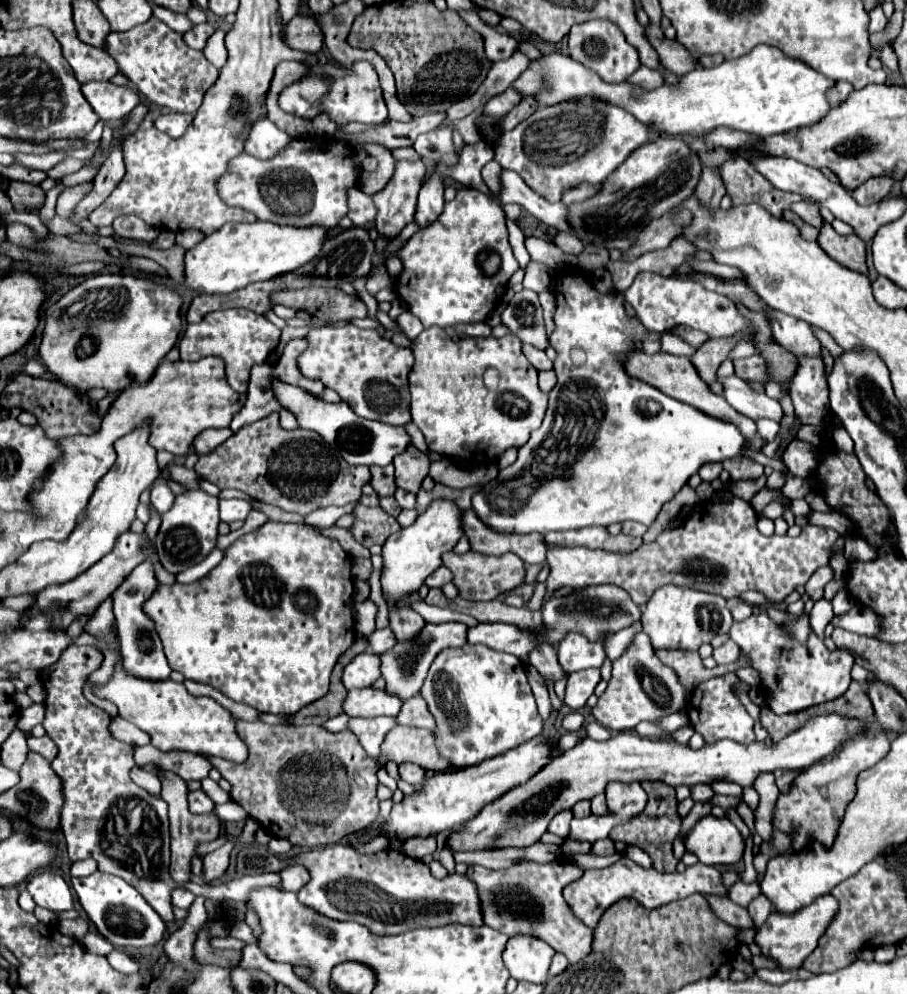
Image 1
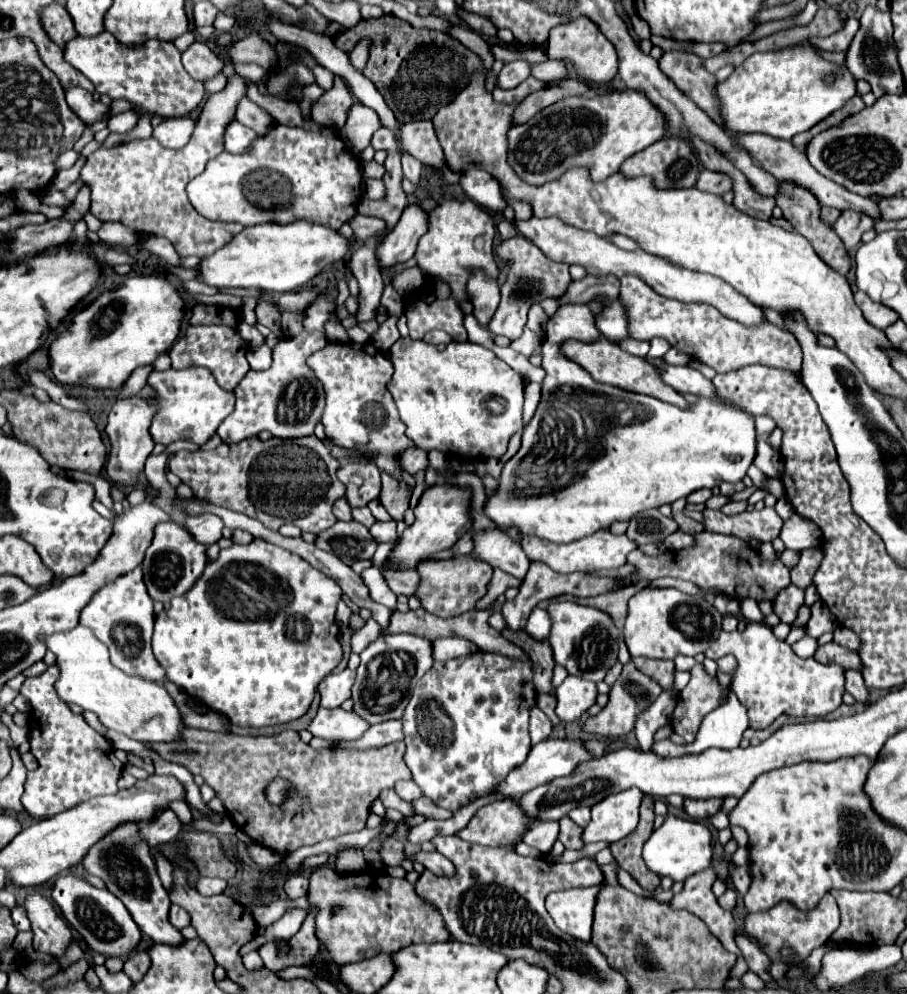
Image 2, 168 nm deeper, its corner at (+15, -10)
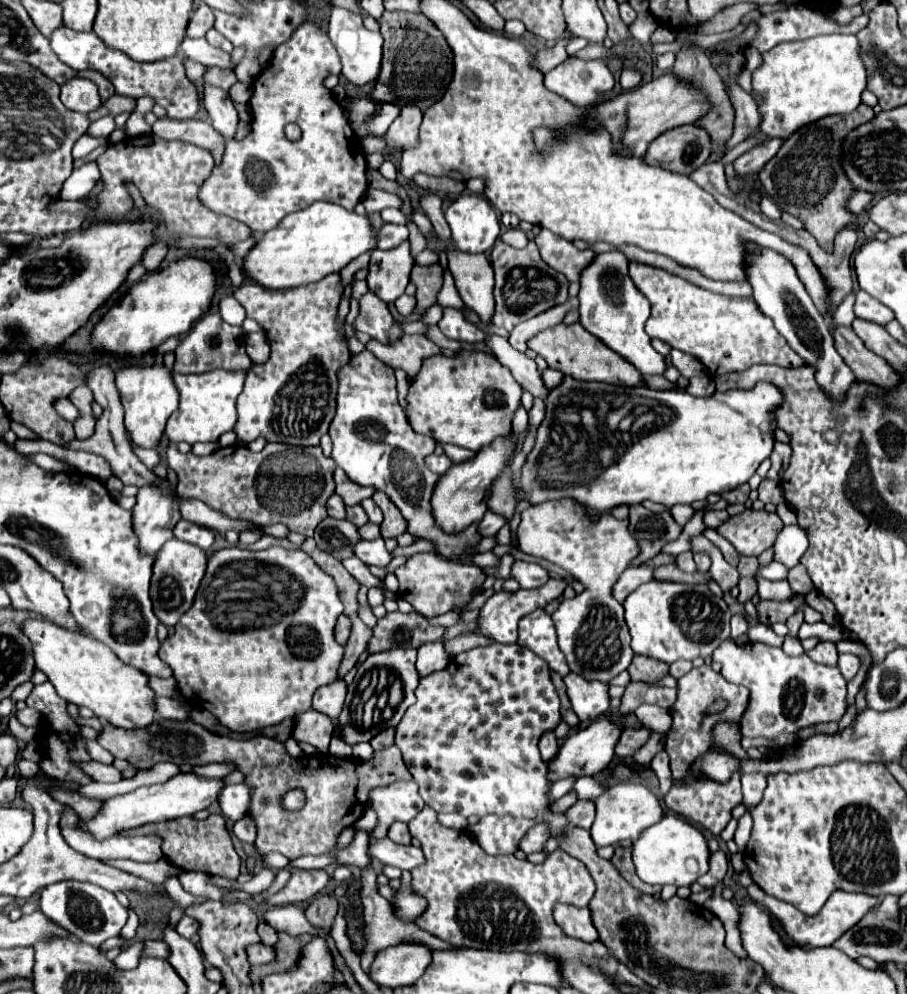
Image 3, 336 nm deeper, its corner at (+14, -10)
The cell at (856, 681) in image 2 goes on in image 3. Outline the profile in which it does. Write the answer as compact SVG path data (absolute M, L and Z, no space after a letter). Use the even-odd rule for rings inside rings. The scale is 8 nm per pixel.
M845 653L845 655L841 655L841 657L839 657L839 663L837 663L837 667L839 667L841 675L845 677L845 681L851 681L851 679L857 675L857 671L859 671L859 667L861 667L861 661L859 661L859 657L857 657L857 655Z

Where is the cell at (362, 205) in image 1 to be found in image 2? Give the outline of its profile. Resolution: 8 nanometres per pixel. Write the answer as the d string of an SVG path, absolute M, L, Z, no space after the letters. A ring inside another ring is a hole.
M356 215L350 223L352 223L352 229L354 229L354 237L358 237L362 241L372 241L376 235L386 231L386 221L382 221L378 217Z

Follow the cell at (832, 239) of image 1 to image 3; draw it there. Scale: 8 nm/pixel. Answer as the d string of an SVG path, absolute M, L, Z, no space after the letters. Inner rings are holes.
M859 105L849 115L829 115L813 125L801 127L801 131L793 133L789 141L783 141L777 155L759 173L759 181L769 199L781 211L795 215L803 223L803 229L807 229L827 253L833 251L835 233L855 219L849 211L845 211L845 201L853 191L853 185L849 185L849 179L841 173L841 137L845 137L847 129L871 121L873 115L871 107Z

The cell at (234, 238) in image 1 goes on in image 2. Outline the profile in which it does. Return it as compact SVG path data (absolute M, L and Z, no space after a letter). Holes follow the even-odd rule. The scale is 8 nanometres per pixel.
M296 219L288 225L264 223L246 227L228 245L200 263L200 279L212 287L250 287L264 293L286 293L312 281L324 267L344 259L350 241L320 223Z

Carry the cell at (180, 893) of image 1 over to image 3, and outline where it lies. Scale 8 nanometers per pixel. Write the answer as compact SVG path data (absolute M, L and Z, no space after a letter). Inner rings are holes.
M183 915L181 921L177 923L177 933L181 937L185 937L185 939L191 939L197 933L197 921L191 919L191 917L187 917L187 915Z

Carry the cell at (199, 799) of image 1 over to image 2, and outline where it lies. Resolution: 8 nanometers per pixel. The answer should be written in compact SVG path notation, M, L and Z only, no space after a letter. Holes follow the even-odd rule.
M166 809L166 813L156 817L152 823L140 825L140 839L144 839L146 845L154 849L158 845L170 843L180 833L180 829L182 829L182 823L178 821L176 813Z

